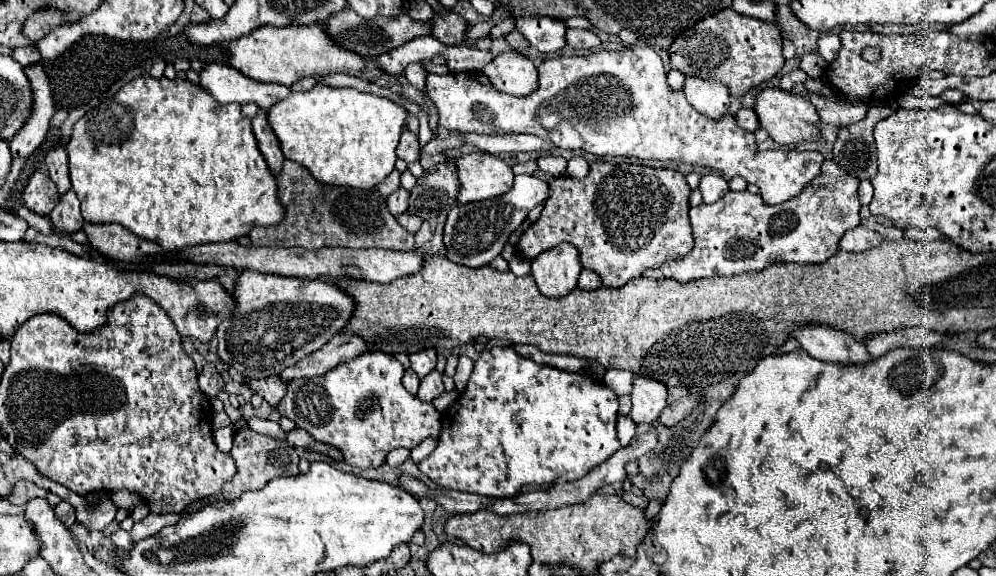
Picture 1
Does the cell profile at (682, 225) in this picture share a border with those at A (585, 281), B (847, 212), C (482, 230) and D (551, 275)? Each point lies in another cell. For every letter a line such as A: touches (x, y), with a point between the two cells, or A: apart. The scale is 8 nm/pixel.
A: touches (595, 273)
B: touches (692, 240)
C: touches (548, 191)
D: touches (560, 243)

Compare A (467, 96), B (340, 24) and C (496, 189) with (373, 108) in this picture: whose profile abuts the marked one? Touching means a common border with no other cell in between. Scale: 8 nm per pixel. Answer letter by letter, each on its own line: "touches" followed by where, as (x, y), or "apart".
A: apart
B: apart
C: apart

